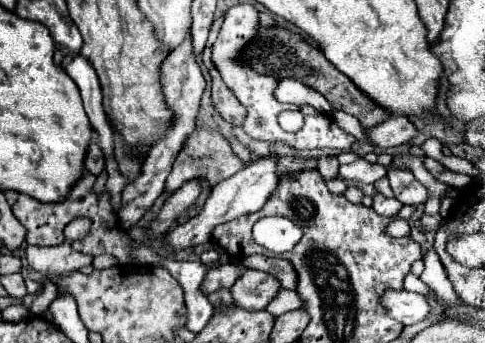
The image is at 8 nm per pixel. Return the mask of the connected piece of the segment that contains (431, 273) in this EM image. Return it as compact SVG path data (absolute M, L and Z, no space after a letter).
M430 248L424 256L424 272L420 274L420 280L426 282L432 290L436 290L438 298L448 306L448 308L456 308L456 306L464 306L464 302L458 298L458 294L454 292L454 288L450 286L450 280L446 276L446 270L442 268L442 262L438 258L438 254Z

